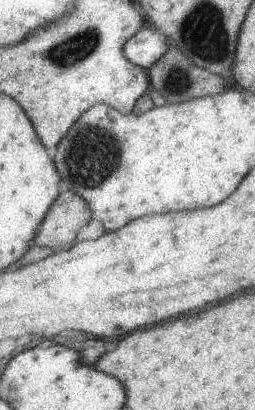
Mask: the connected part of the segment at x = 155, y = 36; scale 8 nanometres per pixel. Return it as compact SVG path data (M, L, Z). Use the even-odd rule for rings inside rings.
M146 24L123 43L121 54L135 66L147 69L165 52L169 42L159 30Z

